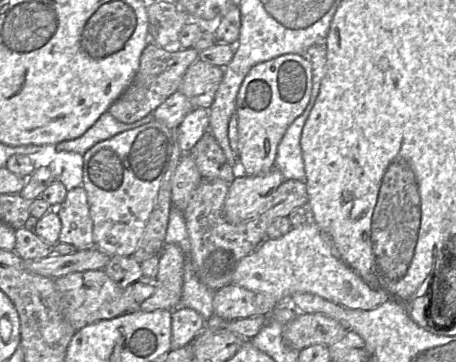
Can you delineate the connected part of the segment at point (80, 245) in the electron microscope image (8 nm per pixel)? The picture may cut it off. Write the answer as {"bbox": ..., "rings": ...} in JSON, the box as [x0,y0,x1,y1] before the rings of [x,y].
{"bbox":[51,186,95,250],"rings":[[[83,186],[69,190],[60,206],[51,206],[51,210],[56,210],[61,220],[59,242],[71,244],[77,250],[95,248],[93,221]]]}

